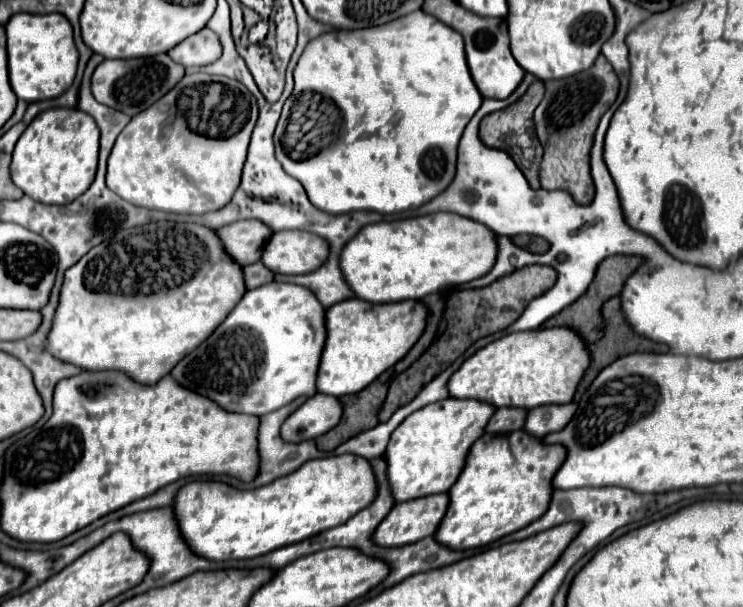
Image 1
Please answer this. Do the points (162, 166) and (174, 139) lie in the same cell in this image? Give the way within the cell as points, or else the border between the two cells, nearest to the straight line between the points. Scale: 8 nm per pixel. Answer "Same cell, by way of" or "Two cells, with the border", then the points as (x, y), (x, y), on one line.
Same cell, by way of (168, 153)

